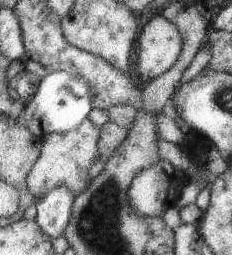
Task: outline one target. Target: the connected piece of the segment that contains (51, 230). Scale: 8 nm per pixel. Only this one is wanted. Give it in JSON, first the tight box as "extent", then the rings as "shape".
{"extent":[35,185,74,238],"shape":[[[64,185],[55,186],[36,203],[35,222],[50,238],[62,234],[71,216],[74,194]]]}

